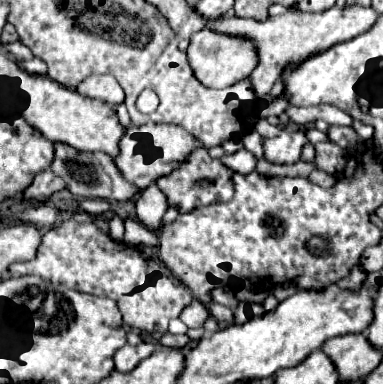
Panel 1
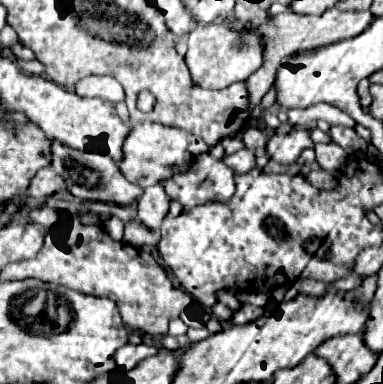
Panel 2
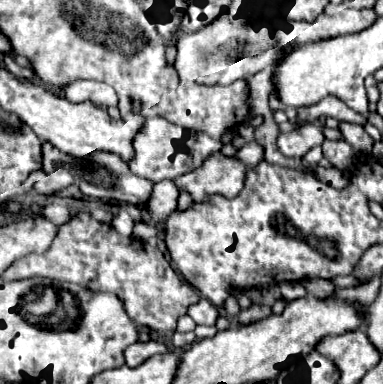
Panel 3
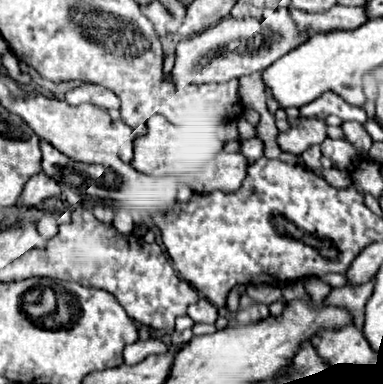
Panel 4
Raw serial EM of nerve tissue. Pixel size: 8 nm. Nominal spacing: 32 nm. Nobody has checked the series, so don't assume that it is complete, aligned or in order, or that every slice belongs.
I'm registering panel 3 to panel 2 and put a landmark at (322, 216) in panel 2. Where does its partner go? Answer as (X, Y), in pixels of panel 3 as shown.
(330, 212)

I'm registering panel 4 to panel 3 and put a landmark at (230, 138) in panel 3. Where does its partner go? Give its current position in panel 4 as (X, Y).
(228, 136)

